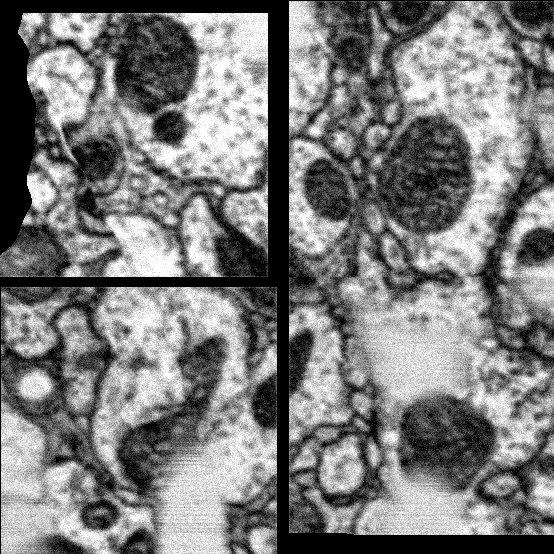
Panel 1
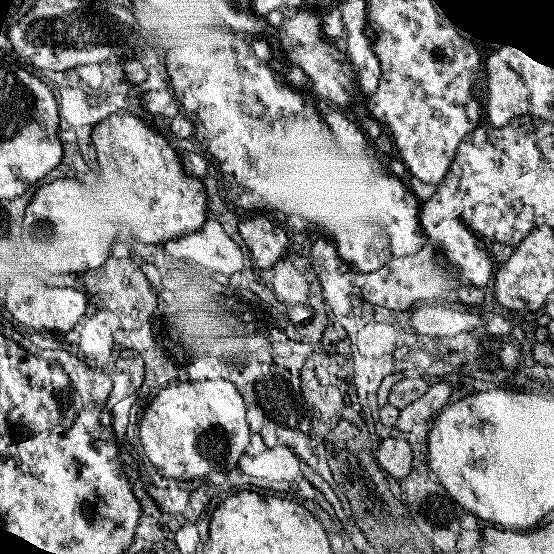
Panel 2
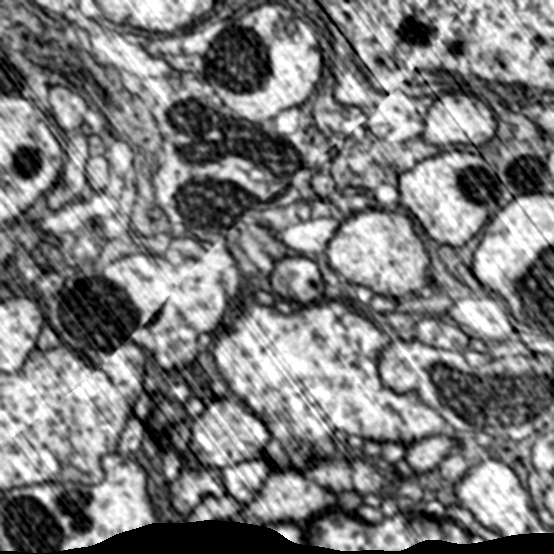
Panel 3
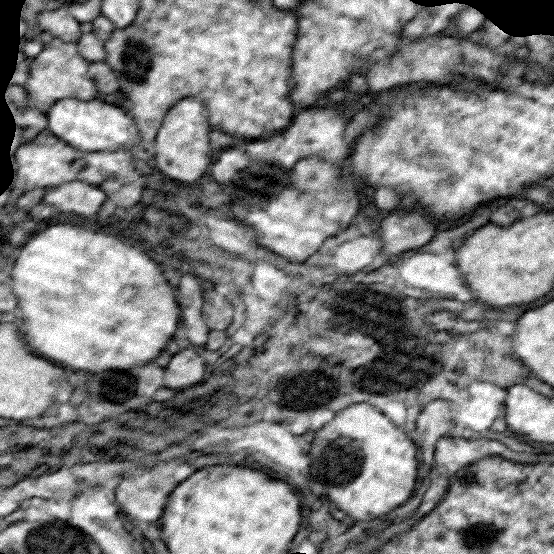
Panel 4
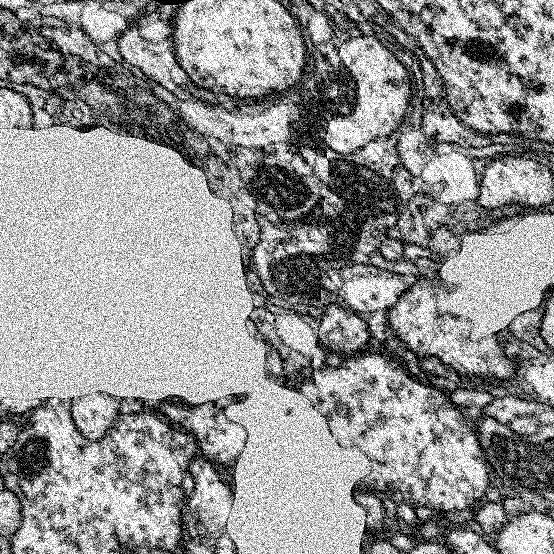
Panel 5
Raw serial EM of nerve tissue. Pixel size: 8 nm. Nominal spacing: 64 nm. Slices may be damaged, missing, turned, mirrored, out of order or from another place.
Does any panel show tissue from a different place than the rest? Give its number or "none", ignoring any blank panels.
1

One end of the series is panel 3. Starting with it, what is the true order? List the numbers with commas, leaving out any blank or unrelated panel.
3, 5, 4, 2

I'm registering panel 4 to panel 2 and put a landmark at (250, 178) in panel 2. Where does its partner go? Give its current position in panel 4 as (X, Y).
(447, 192)

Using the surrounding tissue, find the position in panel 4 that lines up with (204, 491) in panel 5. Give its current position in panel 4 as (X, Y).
(309, 77)

